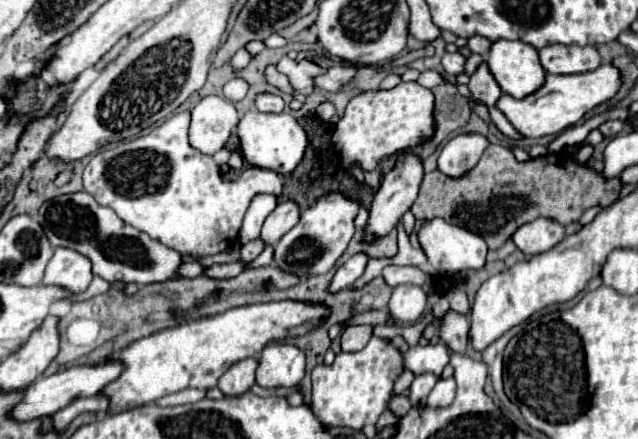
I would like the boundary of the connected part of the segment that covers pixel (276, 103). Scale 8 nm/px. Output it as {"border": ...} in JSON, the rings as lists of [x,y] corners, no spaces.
{"border":[[[258,95],[256,97],[256,109],[262,113],[282,113],[284,101],[278,95]]]}

